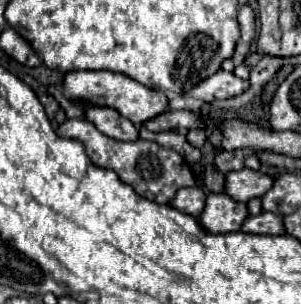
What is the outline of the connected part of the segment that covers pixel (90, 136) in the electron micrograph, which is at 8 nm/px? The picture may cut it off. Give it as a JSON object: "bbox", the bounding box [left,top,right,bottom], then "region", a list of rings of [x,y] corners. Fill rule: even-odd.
{"bbox":[57,119,195,203],"region":[[[67,119],[59,129],[57,135],[67,137],[67,139],[77,139],[83,143],[85,153],[97,167],[113,169],[123,183],[129,183],[137,195],[153,199],[153,203],[169,203],[173,201],[175,193],[183,187],[193,187],[195,177],[185,163],[185,159],[171,149],[163,149],[153,141],[143,141],[137,139],[135,143],[125,143],[125,141],[115,141],[107,135],[103,135],[91,121],[87,119]]]}

